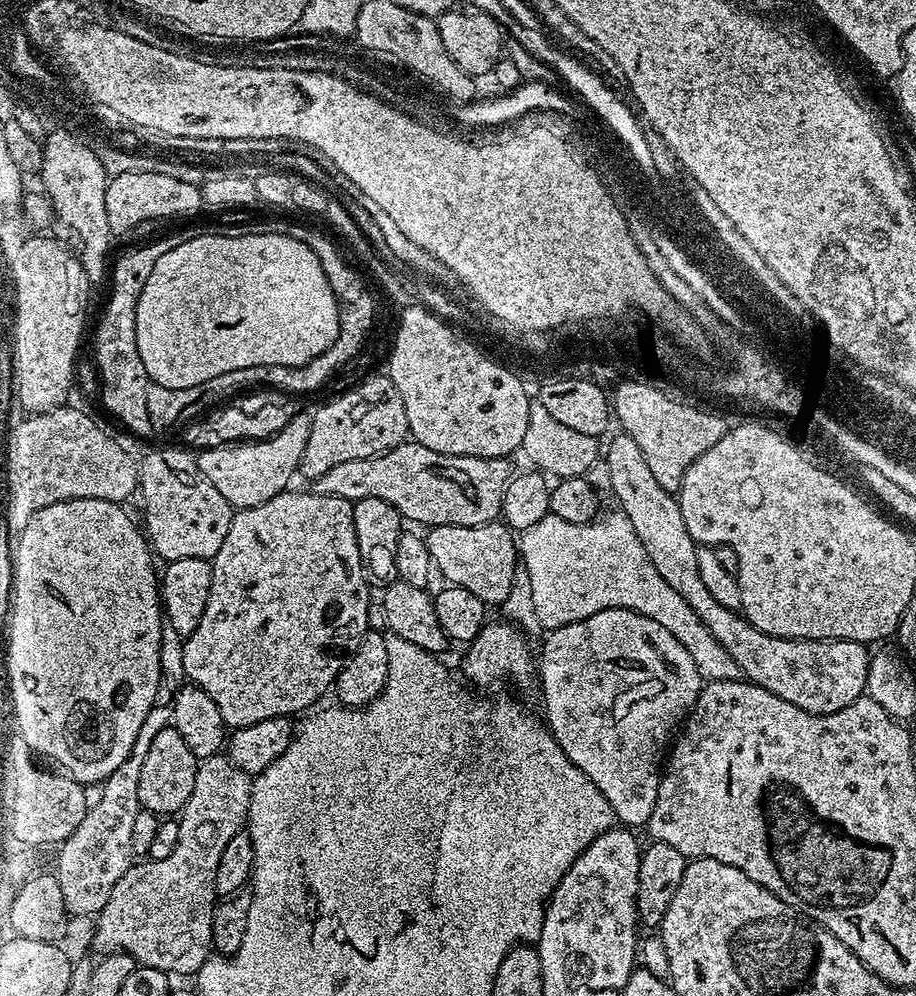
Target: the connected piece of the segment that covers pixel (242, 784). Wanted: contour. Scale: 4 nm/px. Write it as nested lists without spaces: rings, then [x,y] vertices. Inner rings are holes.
[[[224,754],[211,756],[209,760],[197,763],[194,794],[190,794],[186,806],[178,814],[178,846],[174,846],[174,851],[167,858],[144,858],[133,863],[122,878],[115,882],[105,905],[94,916],[96,929],[92,932],[92,948],[96,954],[124,952],[127,956],[133,956],[139,967],[162,970],[173,977],[191,977],[209,963],[208,955],[213,955],[214,952],[212,912],[218,899],[214,874],[218,874],[218,862],[222,859],[222,850],[226,850],[230,838],[245,831],[252,781],[253,777],[247,776],[242,769],[230,763]]]

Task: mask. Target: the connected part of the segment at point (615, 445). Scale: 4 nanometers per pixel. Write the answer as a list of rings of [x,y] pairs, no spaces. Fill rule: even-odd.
[[[619,434],[608,444],[608,478],[612,482],[612,492],[616,495],[619,511],[630,518],[642,550],[654,562],[654,570],[682,598],[734,662],[738,662],[743,679],[770,690],[786,702],[794,702],[802,710],[815,716],[834,714],[842,706],[850,706],[857,698],[865,695],[870,652],[867,647],[853,640],[791,640],[781,636],[771,636],[758,630],[739,611],[721,606],[698,574],[698,547],[690,538],[686,521],[682,518],[680,501],[671,492],[658,484],[642,454],[642,446],[627,434]]]

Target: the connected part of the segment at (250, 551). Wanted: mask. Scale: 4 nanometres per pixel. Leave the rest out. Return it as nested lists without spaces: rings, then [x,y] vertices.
[[[315,490],[292,491],[279,492],[277,496],[270,498],[270,502],[262,502],[262,506],[241,508],[233,515],[230,530],[226,530],[226,539],[222,541],[218,554],[211,559],[212,585],[210,598],[206,598],[206,611],[202,614],[202,622],[198,622],[198,630],[194,630],[194,634],[187,636],[184,642],[182,666],[185,677],[202,690],[206,690],[210,698],[214,698],[214,706],[218,706],[218,714],[222,714],[225,725],[232,730],[242,726],[254,726],[254,722],[273,720],[276,716],[292,718],[295,717],[295,712],[307,713],[317,703],[315,700],[324,691],[328,692],[333,687],[339,672],[359,650],[363,636],[370,629],[368,623],[370,577],[358,550],[358,534],[354,530],[353,501],[341,496],[323,496]]]

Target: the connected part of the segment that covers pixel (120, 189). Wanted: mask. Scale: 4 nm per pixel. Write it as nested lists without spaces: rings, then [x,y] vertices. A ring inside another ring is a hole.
[[[127,172],[111,177],[106,190],[106,218],[113,233],[128,232],[139,224],[151,220],[164,220],[167,216],[192,216],[204,208],[203,194],[197,185],[182,182],[182,178],[170,178],[166,174]]]

